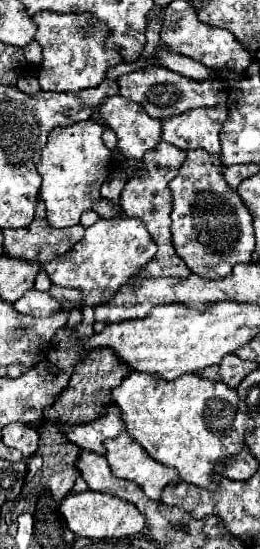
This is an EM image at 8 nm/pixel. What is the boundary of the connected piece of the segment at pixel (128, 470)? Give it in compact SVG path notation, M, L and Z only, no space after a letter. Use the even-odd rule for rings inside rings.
M125 431L115 439L103 441L103 445L111 473L119 479L135 481L151 499L159 501L161 489L165 489L173 481L179 481L179 473L175 469L151 461L151 457L147 457Z

